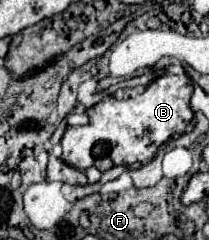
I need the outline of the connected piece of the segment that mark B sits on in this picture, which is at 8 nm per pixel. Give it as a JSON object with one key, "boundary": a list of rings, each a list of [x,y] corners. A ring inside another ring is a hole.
{"boundary":[[[169,71],[145,87],[117,89],[115,93],[107,95],[99,107],[87,109],[87,115],[91,117],[89,125],[69,127],[65,131],[61,139],[63,161],[81,171],[87,167],[99,167],[101,171],[107,171],[107,161],[113,165],[151,161],[157,149],[165,145],[173,135],[183,133],[193,119],[193,111],[189,107],[191,93],[193,81],[185,73],[173,75]],[[97,145],[101,145],[101,149],[97,149]]]}

